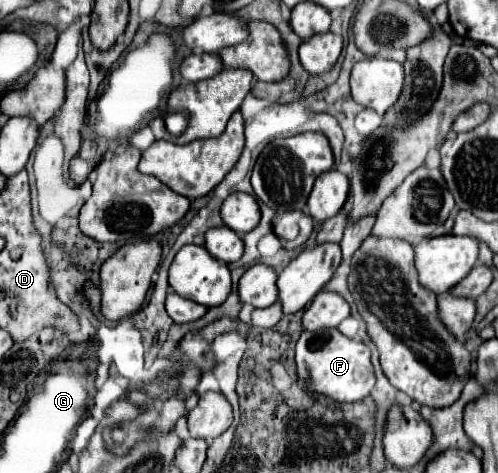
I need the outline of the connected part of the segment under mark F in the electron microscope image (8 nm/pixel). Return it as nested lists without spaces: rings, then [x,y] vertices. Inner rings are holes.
[[[338,329],[304,331],[296,343],[298,385],[318,391],[340,403],[352,403],[368,397],[374,389],[376,377],[370,363],[370,349],[358,341],[342,335]]]

